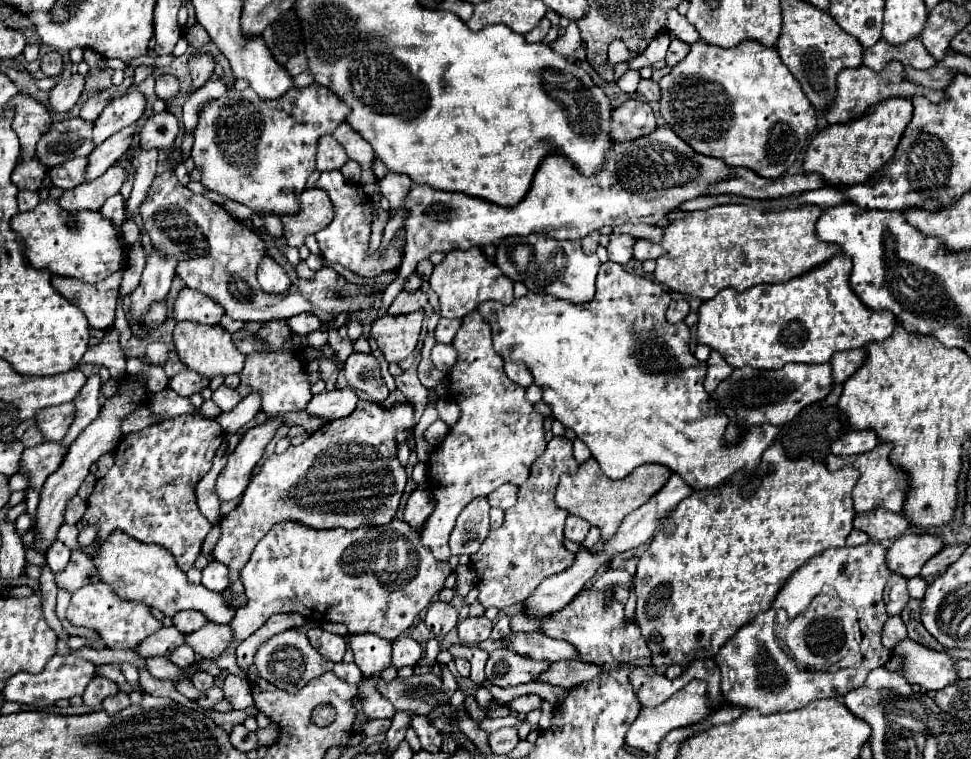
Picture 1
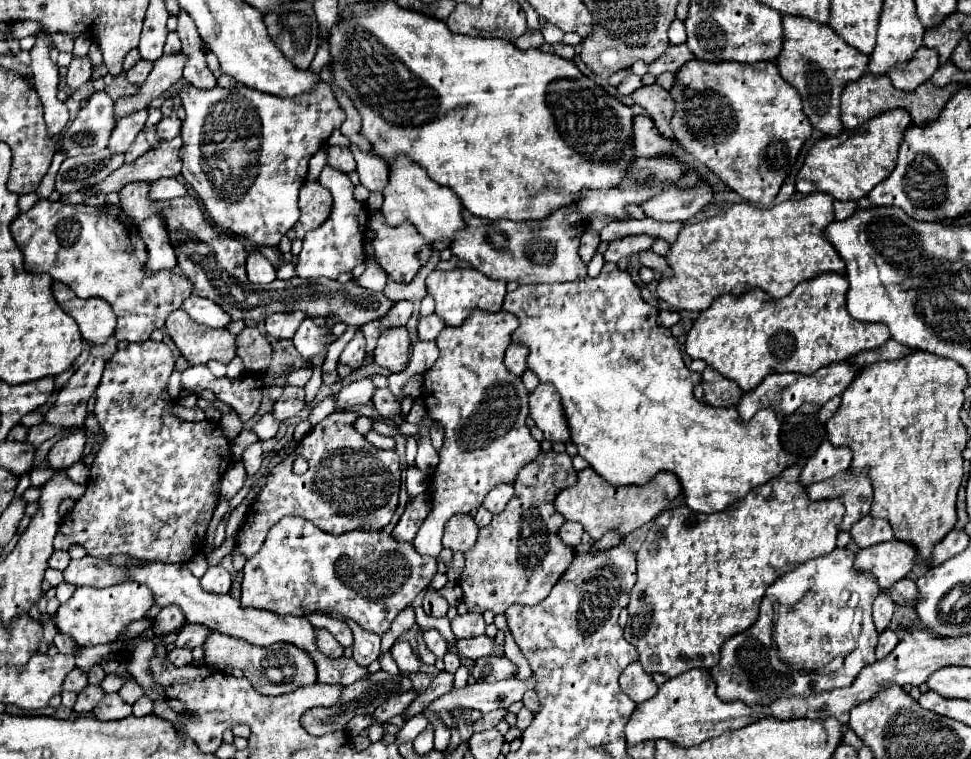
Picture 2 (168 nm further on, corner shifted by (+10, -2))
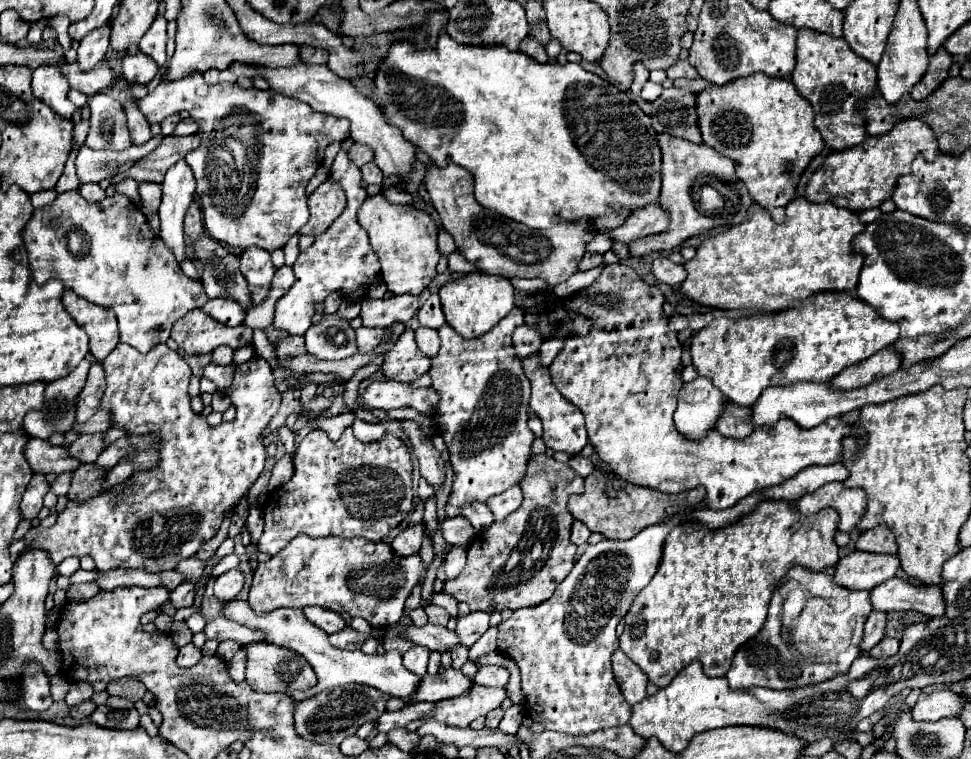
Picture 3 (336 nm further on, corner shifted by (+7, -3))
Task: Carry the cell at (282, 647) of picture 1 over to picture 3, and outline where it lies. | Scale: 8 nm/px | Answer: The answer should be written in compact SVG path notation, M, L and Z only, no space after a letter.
M264 642L244 644L242 650L246 652L246 682L254 692L294 692L306 690L316 684L316 674L312 666L296 652Z

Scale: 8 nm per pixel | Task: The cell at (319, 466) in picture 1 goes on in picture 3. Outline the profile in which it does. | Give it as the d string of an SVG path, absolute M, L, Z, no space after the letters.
M348 426L338 442L332 442L324 430L312 430L294 454L294 476L288 484L274 490L266 500L264 512L264 532L258 542L258 550L266 554L276 554L288 540L296 534L308 534L312 538L318 536L340 536L340 538L356 538L362 536L366 540L378 542L388 536L392 528L396 528L404 516L412 510L412 460L406 444L386 434L378 442L360 442L354 438L352 428Z

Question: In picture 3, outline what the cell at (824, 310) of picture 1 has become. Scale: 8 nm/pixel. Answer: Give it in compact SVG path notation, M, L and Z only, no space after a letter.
M816 292L798 306L776 314L756 314L748 318L720 318L720 324L712 324L694 334L690 342L692 364L700 376L710 378L724 396L736 404L752 406L764 388L768 386L790 386L796 382L826 382L846 366L852 366L882 348L898 340L900 328L888 324L868 308L860 304L850 292Z

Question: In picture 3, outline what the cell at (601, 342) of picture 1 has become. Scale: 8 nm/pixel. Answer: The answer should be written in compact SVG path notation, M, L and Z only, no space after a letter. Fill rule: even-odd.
M624 264L606 266L592 286L568 298L556 298L556 326L566 326L572 330L572 334L564 338L564 348L548 366L552 382L562 392L562 396L578 406L584 414L588 440L594 446L598 460L610 466L612 472L622 480L672 494L680 492L682 488L702 484L706 488L704 504L710 510L726 510L736 506L752 492L782 484L784 480L796 476L802 468L842 460L840 440L852 432L862 436L860 430L852 430L852 426L844 424L842 418L832 418L816 428L806 430L800 428L794 420L780 416L780 420L772 426L766 426L766 430L764 426L756 426L754 432L744 440L726 438L716 428L710 428L700 440L688 440L688 436L678 432L672 420L682 388L682 378L678 372L682 344L678 342L676 334L668 330L668 318L662 310L662 304L662 292L656 286L640 280L636 270ZM600 298L608 298L610 304L600 302Z

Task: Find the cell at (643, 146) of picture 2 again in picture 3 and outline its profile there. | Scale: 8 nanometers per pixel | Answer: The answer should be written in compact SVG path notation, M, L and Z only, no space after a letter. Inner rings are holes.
M658 134L658 146L662 152L662 190L660 190L660 204L664 210L670 212L670 226L668 230L660 232L660 234L652 234L652 236L644 236L640 240L632 240L628 244L628 250L632 256L644 256L650 254L654 250L674 250L678 248L686 238L690 236L698 236L714 226L728 226L728 224L738 224L740 220L744 220L746 210L752 206L752 200L748 196L748 192L744 190L744 186L740 184L740 180L736 180L734 174L734 162L728 160L726 156L720 156L716 150L704 146L704 144L692 144L688 140L680 140L668 134ZM698 178L718 178L722 182L726 182L728 186L734 186L734 190L738 190L740 196L740 210L736 214L726 214L726 216L706 216L698 210L698 206L694 206L694 198L692 198L692 186Z

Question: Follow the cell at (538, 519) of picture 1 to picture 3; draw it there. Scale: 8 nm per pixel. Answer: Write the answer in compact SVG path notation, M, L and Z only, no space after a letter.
M536 454L528 462L528 472L524 480L520 482L520 488L524 492L522 506L512 512L502 522L494 522L488 530L480 532L474 542L468 548L468 562L466 568L456 576L456 580L448 580L444 586L444 592L452 594L458 602L466 602L472 612L494 612L494 610L518 610L526 606L536 606L552 596L556 586L570 574L574 566L576 556L576 544L570 540L570 528L572 528L572 514L566 510L566 502L570 494L584 492L584 480L564 462L558 462L554 458L548 458L546 454Z

